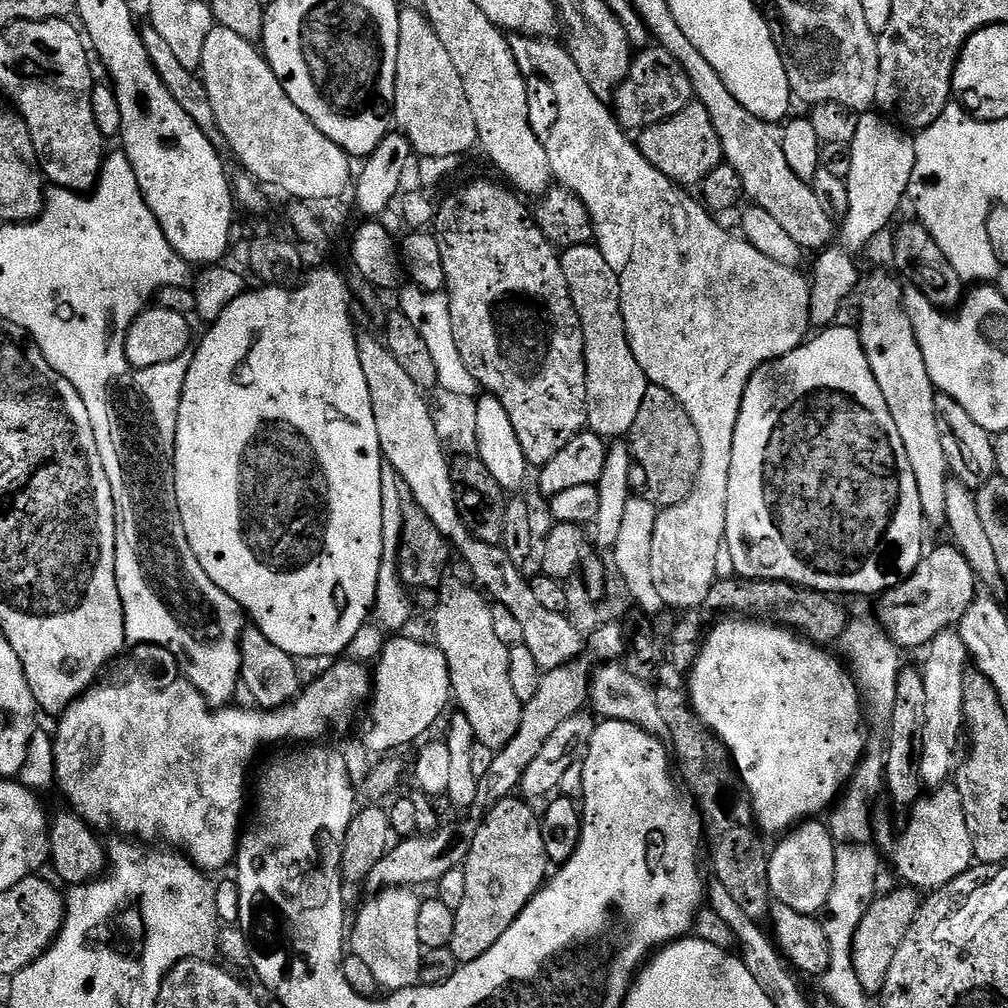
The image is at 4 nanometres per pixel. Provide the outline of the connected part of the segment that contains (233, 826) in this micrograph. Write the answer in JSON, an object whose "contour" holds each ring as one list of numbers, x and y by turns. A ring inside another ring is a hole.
{"contour":[[347,658,341,659,333,668,328,668,312,685,305,687,296,699,289,704,284,704,281,708,271,710,261,710,255,708,238,708,235,706,225,706,213,709,211,704,204,701,204,695,188,680,182,678,180,663,177,660,169,659,168,664,152,664,149,668,144,668,133,680,128,680,125,684,112,684,109,688,93,686,84,693,83,696,70,705,59,717,60,725,54,728,54,739,56,741,56,782,55,787,60,788,60,792,69,800,71,811,77,816,81,816,93,829,112,827,117,833,128,838,139,838,144,842,156,842,152,840,169,840,169,845,183,850,188,859,201,870,208,868,224,868,233,863,238,851,242,827,240,828,240,815,244,812,244,787,248,784,248,767,252,764,252,759,259,754,260,748,267,744,280,744,283,740,304,740,300,742,320,742,327,732,344,732,352,724,352,719,356,716,356,708,365,707,369,699,373,677,369,669,363,663,357,663]]}

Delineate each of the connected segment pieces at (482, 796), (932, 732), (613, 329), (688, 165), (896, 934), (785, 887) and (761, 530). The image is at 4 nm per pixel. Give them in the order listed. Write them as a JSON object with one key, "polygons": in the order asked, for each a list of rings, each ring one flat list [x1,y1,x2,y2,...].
{"polygons":[[[580,663,563,664,561,668,547,669,541,675,538,694,534,694,534,698,530,698,530,702,523,705,518,734,514,734,507,746,492,756,486,774,478,777,476,803,466,812,466,816,472,820,462,821,456,828,457,833,440,830,417,834,393,843,382,862,378,862,374,870,370,870,366,881,369,893,382,892,386,888,417,886,416,884,435,885,442,878,442,874,446,874,446,870,454,870,463,865,472,845,472,835,479,830,485,814,498,806,498,802,509,799,519,789,522,774,526,774,530,762,534,762,534,757,542,751,546,738,550,738,550,734,554,734,554,730,558,730,558,726,566,722,566,718,574,718,585,711,590,700,590,668,588,672,587,666]],[[949,630,935,636,931,644,927,645,927,652,928,657,924,660,924,668,922,667,924,685,926,686,926,726,920,747,920,779,925,785,932,784,928,786,944,786,949,783,950,777,957,767,956,747,962,744,962,733,966,728,962,690,964,689,964,673,970,666,970,657,959,631,956,630]],[[595,243,563,249,560,265,562,274,566,274,566,286,570,286,570,298,574,298,574,310,578,310,578,318,582,322,586,354,587,427,597,436,627,437,634,426,634,418,638,418,638,409,642,407,642,397,646,395,649,383,626,338,618,278]],[[698,103,687,104,678,114,669,120,651,124,638,136,638,147,659,172,666,174,675,184,681,186,699,186,723,160,722,142,718,138,718,130,714,130,714,122,710,122,710,114,706,106]],[[899,886,893,892,877,895,866,910,852,943,854,972,858,974,858,982,862,982,862,990,869,994,883,993,886,986,886,974,890,974,890,962,894,962,894,954,898,946,906,938,910,926,920,912,922,896,911,886]],[[801,823,781,840,784,841,777,848,771,849,768,861,773,901,790,906,790,910,798,910,807,916,823,913,830,898,830,886,834,886,834,858,838,847,828,832,827,823]],[[829,326,817,331,815,335,804,341,799,348,782,358,772,360,758,369,750,378,750,382,744,391,742,398,742,410,738,414,738,426,734,430,734,454,730,458,730,490,726,498,726,530,722,537,723,543,730,550,730,558,734,558,734,570,736,576,746,580,784,580,787,584,798,584,801,588,815,588,818,592,840,594,836,592,857,592,860,596,872,596,883,594,895,584,899,584,905,576,920,565,920,561,926,555,924,548,924,528,926,521,922,514,922,498,918,498,918,482,914,482,914,470,910,470,910,458,906,458,906,446,902,446,902,437,898,435,898,426,894,426,894,418,890,418,890,406,886,406,886,398,882,398,882,390,878,390,878,382,870,370,870,362,864,353,864,347,860,341,859,331,855,327,840,328,841,326]]]}

